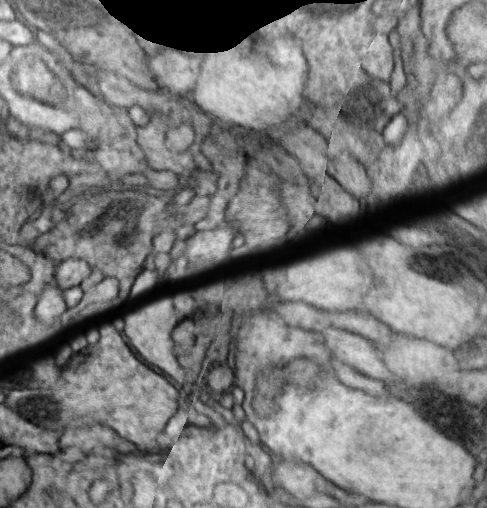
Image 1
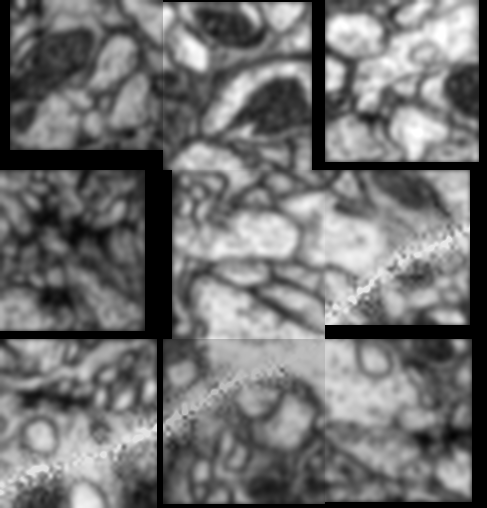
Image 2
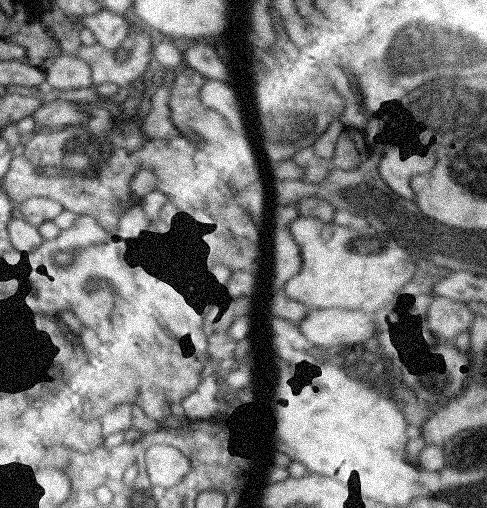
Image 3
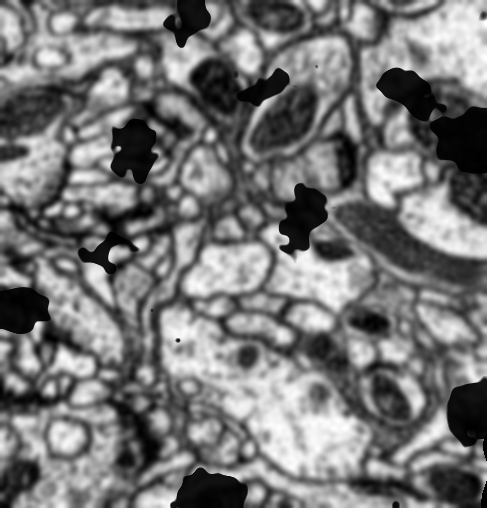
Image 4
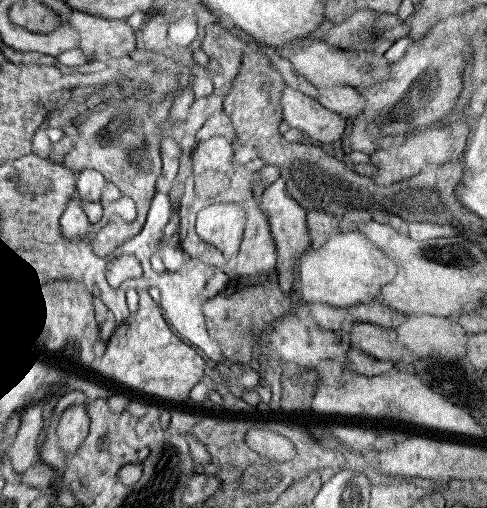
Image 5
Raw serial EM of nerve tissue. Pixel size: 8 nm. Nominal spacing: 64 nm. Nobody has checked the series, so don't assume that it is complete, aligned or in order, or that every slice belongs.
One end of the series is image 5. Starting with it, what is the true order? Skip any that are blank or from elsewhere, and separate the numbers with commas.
5, 1, 3, 4, 2

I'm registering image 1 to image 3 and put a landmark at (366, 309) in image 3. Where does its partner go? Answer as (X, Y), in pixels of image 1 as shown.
(436, 342)

